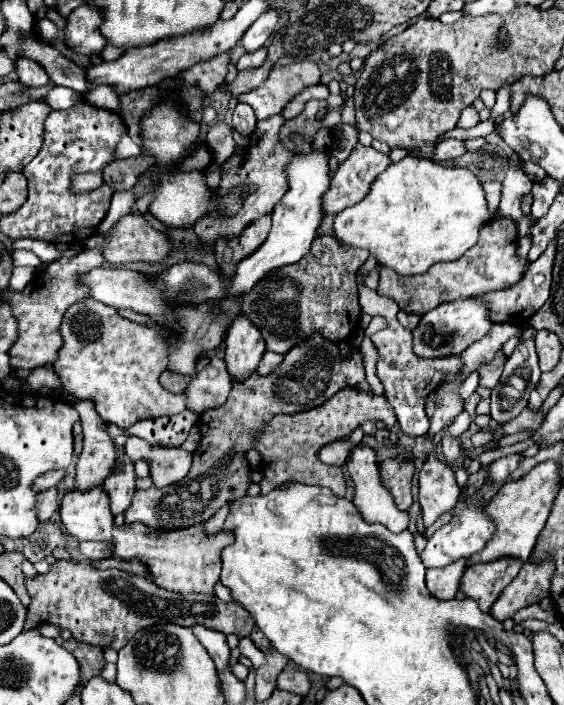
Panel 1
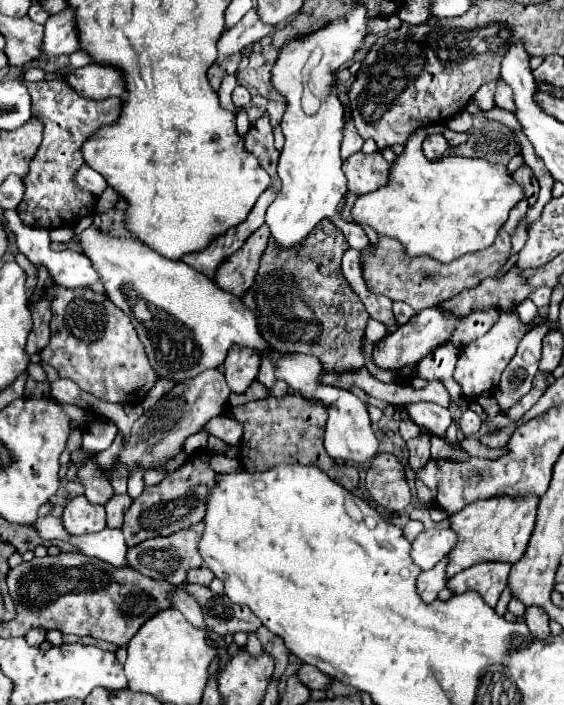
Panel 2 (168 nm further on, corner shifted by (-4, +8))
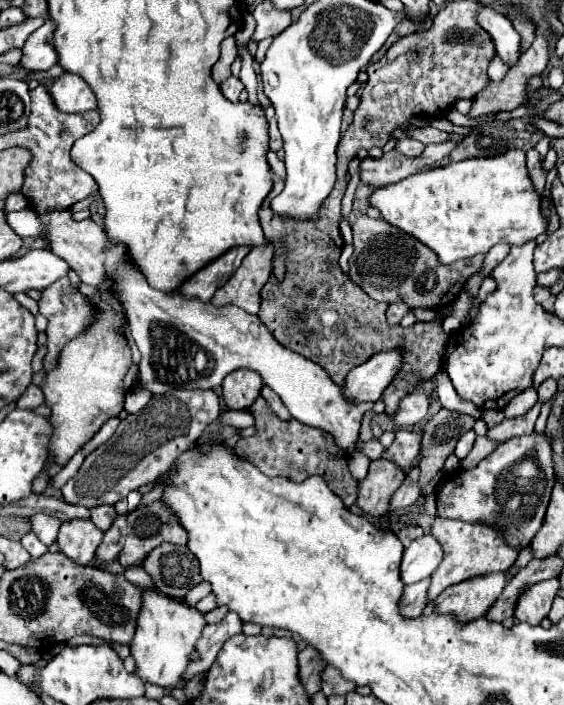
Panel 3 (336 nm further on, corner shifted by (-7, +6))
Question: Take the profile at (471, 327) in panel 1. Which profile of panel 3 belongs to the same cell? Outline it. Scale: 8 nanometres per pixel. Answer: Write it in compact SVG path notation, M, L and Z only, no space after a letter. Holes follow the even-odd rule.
M396 350L374 354L368 362L356 366L342 386L344 396L350 402L376 402L392 378L400 370L400 354Z

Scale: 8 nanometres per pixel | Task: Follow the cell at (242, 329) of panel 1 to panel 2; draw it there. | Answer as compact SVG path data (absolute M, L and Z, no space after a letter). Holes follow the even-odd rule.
M233 348L223 362L223 374L231 392L245 392L259 372L261 356L249 348Z

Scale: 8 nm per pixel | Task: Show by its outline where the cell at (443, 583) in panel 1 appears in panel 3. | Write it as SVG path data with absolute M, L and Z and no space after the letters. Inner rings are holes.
M430 578L420 580L420 582L404 588L404 594L402 594L402 600L400 600L402 616L416 618L416 616L422 614L422 610L428 604L428 586L430 586Z

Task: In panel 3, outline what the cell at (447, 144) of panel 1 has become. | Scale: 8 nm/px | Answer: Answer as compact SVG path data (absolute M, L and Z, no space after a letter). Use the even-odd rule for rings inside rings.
M402 138L402 140L398 140L396 150L402 152L402 154L406 154L406 156L416 158L420 152L424 152L424 144L422 142L416 142L412 138Z

